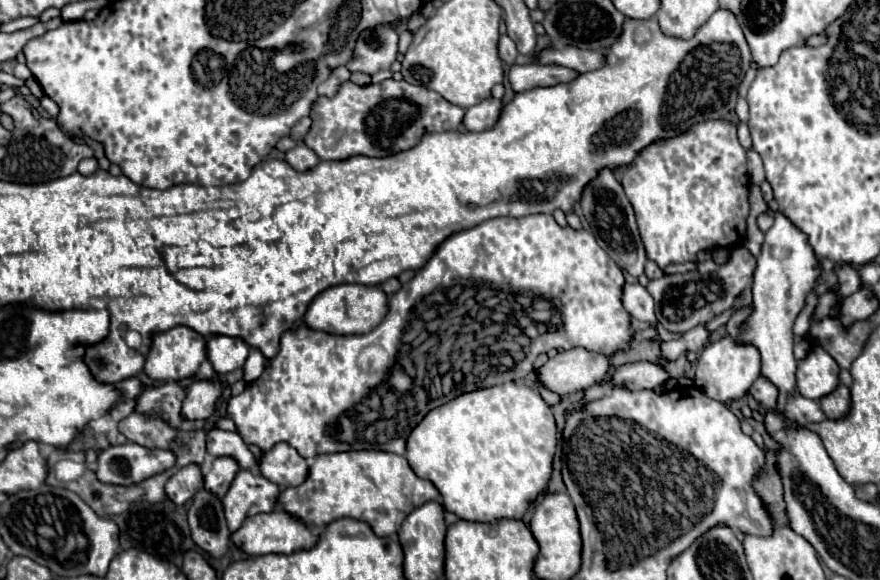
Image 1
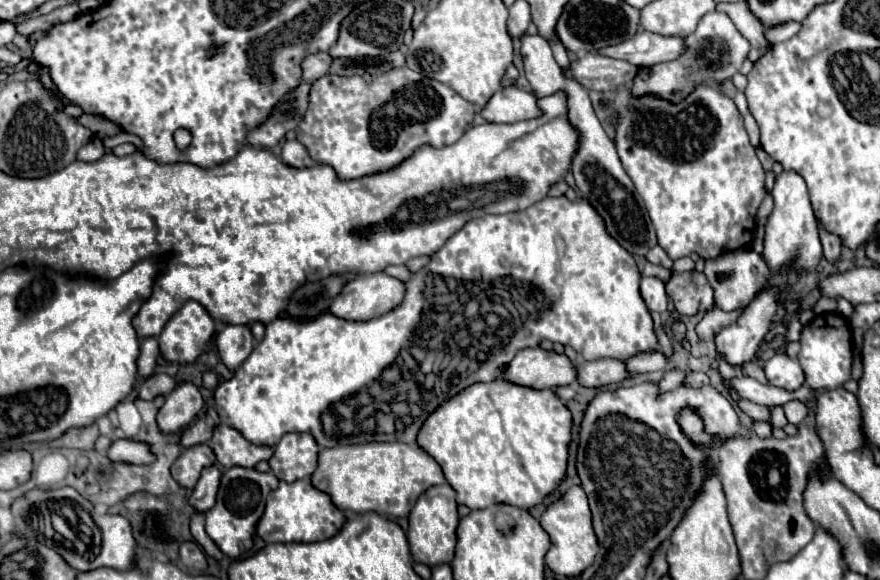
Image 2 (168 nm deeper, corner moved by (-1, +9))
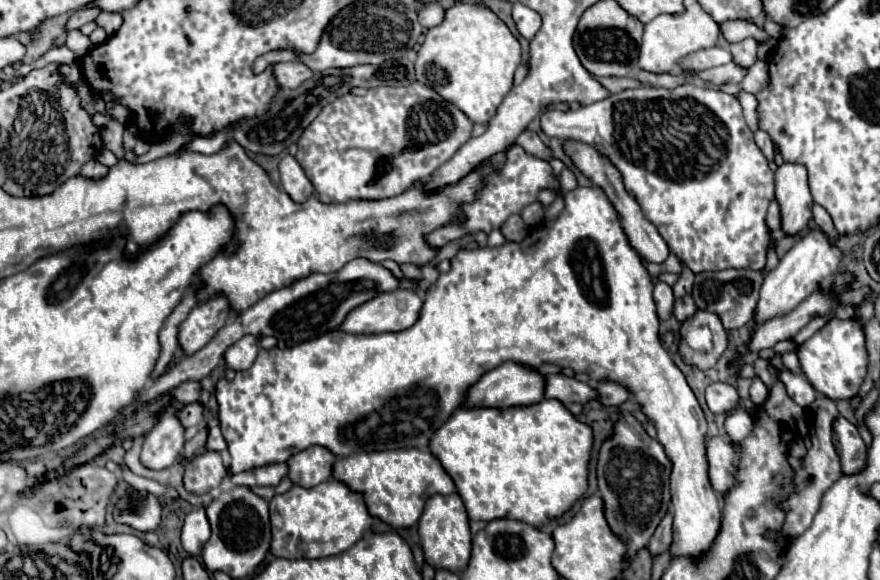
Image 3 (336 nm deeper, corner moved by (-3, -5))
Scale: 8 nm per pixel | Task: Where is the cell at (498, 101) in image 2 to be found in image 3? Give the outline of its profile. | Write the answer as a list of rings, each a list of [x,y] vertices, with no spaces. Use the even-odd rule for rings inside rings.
[[[695,82],[681,84],[673,90],[643,86],[611,94],[579,110],[547,110],[541,114],[541,128],[547,136],[585,142],[605,156],[619,170],[625,190],[665,238],[669,250],[693,272],[765,268],[771,246],[771,230],[765,224],[765,214],[769,202],[775,198],[775,184],[769,162],[745,124],[737,96]]]

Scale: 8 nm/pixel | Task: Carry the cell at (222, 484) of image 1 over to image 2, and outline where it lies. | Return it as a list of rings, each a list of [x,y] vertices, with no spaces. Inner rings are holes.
[[[217,464],[213,466],[207,466],[203,472],[201,472],[201,478],[189,498],[191,506],[195,510],[201,510],[201,512],[207,512],[209,508],[215,506],[215,496],[217,496],[217,490],[219,490],[219,480],[221,480],[221,470]]]

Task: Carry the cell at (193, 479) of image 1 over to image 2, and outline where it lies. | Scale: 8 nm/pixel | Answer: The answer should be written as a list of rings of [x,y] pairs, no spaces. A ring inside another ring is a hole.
[[[191,446],[183,450],[181,456],[175,460],[175,464],[171,466],[171,476],[179,486],[193,488],[201,476],[201,470],[211,464],[215,464],[215,454],[209,446]]]

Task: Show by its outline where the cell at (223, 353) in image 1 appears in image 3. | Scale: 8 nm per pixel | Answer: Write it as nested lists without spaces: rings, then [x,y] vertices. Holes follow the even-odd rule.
[[[245,336],[225,352],[225,362],[235,372],[247,370],[255,362],[257,352],[259,352],[259,340],[253,336]]]

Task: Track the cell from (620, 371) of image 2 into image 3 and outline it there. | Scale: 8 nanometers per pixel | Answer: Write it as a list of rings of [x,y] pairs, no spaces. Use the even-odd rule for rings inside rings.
[[[549,374],[545,376],[545,398],[555,398],[559,402],[573,404],[573,402],[589,402],[595,400],[595,388],[591,384],[579,382],[575,378],[567,378],[563,374]]]

